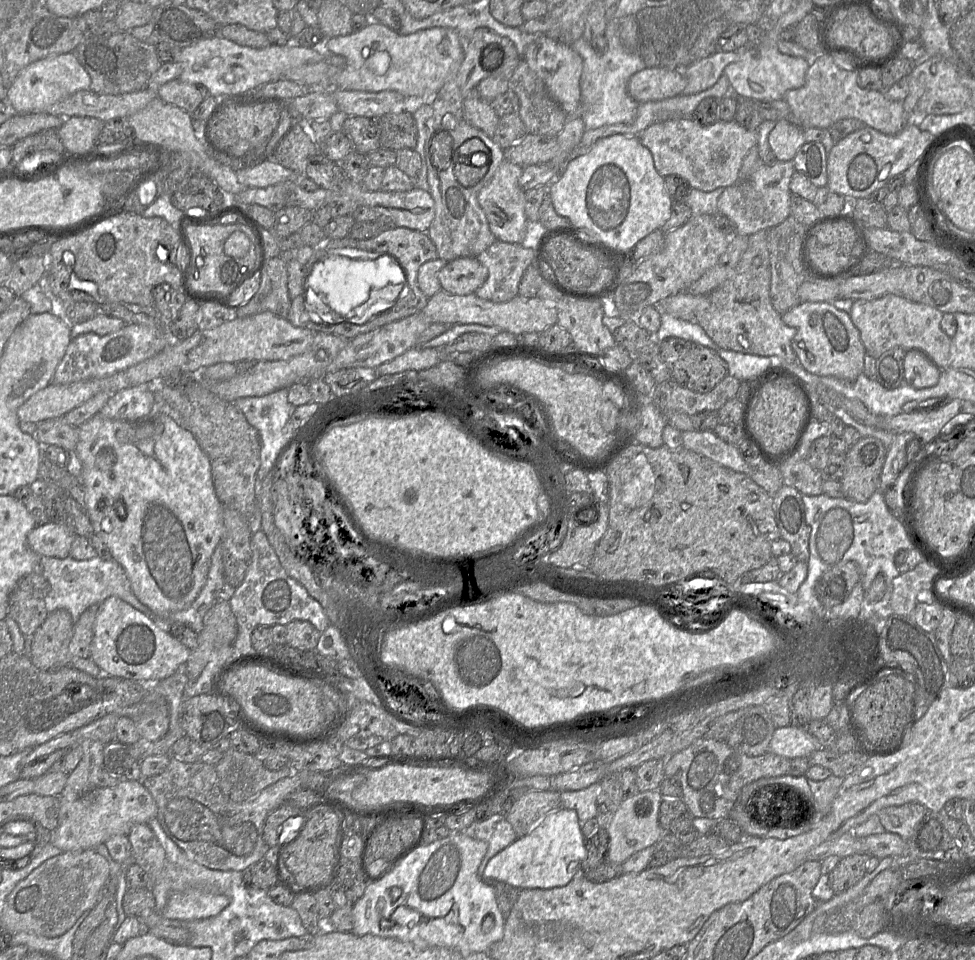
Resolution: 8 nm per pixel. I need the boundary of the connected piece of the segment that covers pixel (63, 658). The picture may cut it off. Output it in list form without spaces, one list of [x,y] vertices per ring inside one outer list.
[[[63,608],[48,612],[44,622],[33,636],[30,660],[41,670],[70,666],[69,643],[72,638],[73,621]]]

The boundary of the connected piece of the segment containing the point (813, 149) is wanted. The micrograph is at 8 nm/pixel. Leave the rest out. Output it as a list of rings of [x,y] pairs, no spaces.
[[[821,141],[805,142],[792,159],[795,171],[803,173],[816,187],[827,185],[827,150]]]

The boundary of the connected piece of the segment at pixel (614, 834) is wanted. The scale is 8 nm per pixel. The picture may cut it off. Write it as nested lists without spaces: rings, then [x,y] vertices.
[[[659,790],[638,792],[624,799],[614,814],[608,828],[608,859],[622,864],[632,854],[654,845],[662,836],[663,830],[659,824],[659,807],[662,795]]]

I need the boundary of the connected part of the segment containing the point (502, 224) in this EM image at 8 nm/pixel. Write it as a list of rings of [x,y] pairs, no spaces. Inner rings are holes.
[[[504,159],[490,182],[478,193],[478,202],[483,209],[491,232],[497,240],[522,244],[541,229],[540,223],[530,223],[525,214],[525,191],[519,186],[523,167]]]

